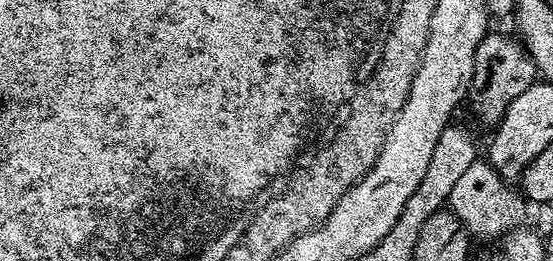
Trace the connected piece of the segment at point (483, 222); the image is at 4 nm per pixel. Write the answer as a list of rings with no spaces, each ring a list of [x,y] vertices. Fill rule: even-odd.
[[[476,160],[457,180],[449,199],[449,209],[461,220],[468,234],[479,238],[498,240],[510,230],[522,227],[527,218],[528,203],[490,161]],[[479,237],[479,238],[478,238]]]

